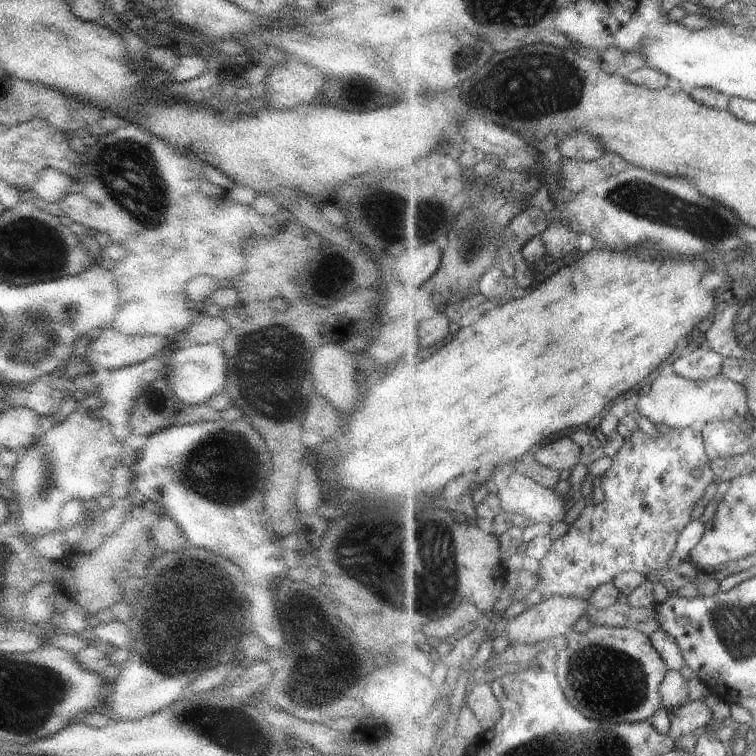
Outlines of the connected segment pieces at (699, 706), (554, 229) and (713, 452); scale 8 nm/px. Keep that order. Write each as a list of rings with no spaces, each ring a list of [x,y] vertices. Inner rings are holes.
[[[704,700],[689,701],[683,703],[671,712],[672,723],[668,734],[674,739],[681,738],[685,734],[691,734],[699,728],[708,728],[713,724],[713,710]]]
[[[551,221],[549,228],[542,232],[541,238],[544,238],[548,254],[555,260],[577,253],[579,232],[563,221]]]
[[[731,419],[708,422],[701,433],[710,459],[744,455],[753,449],[750,434],[745,434]]]

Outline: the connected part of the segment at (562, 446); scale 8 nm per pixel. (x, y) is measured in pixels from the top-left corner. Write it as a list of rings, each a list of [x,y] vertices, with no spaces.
[[[572,436],[544,442],[534,453],[539,464],[561,471],[570,471],[582,459],[582,446]]]

